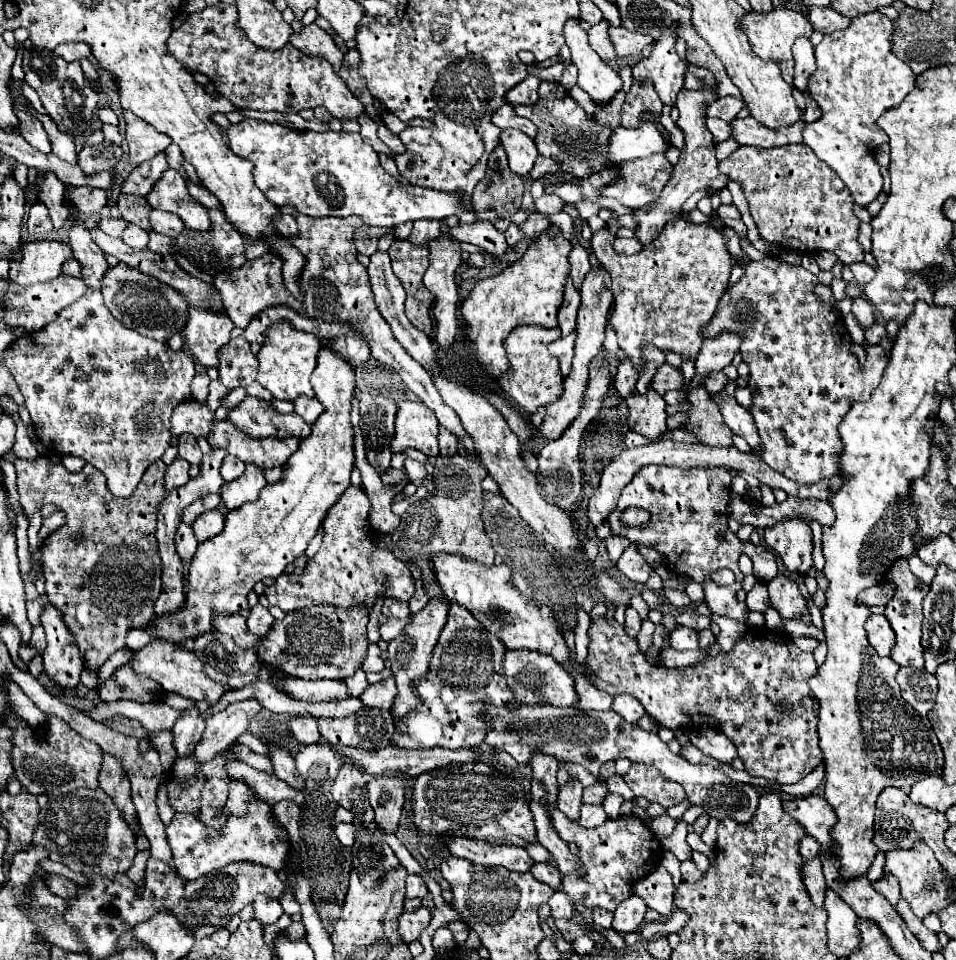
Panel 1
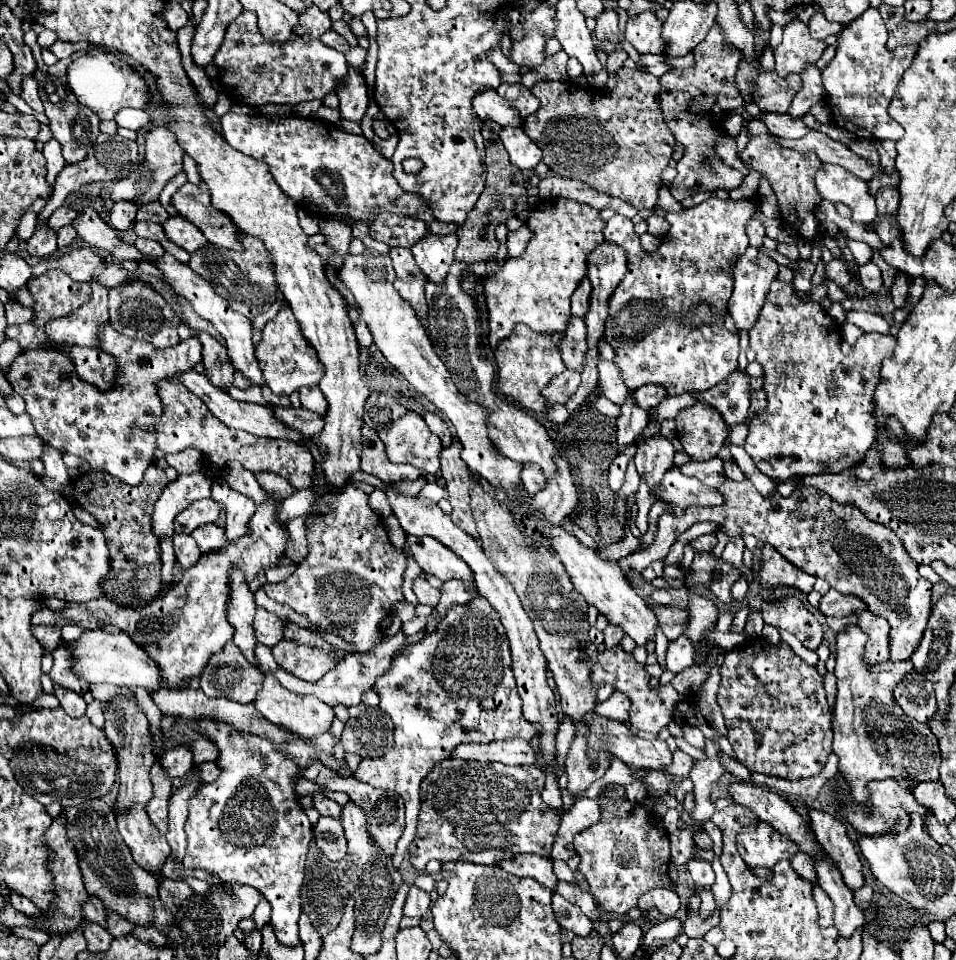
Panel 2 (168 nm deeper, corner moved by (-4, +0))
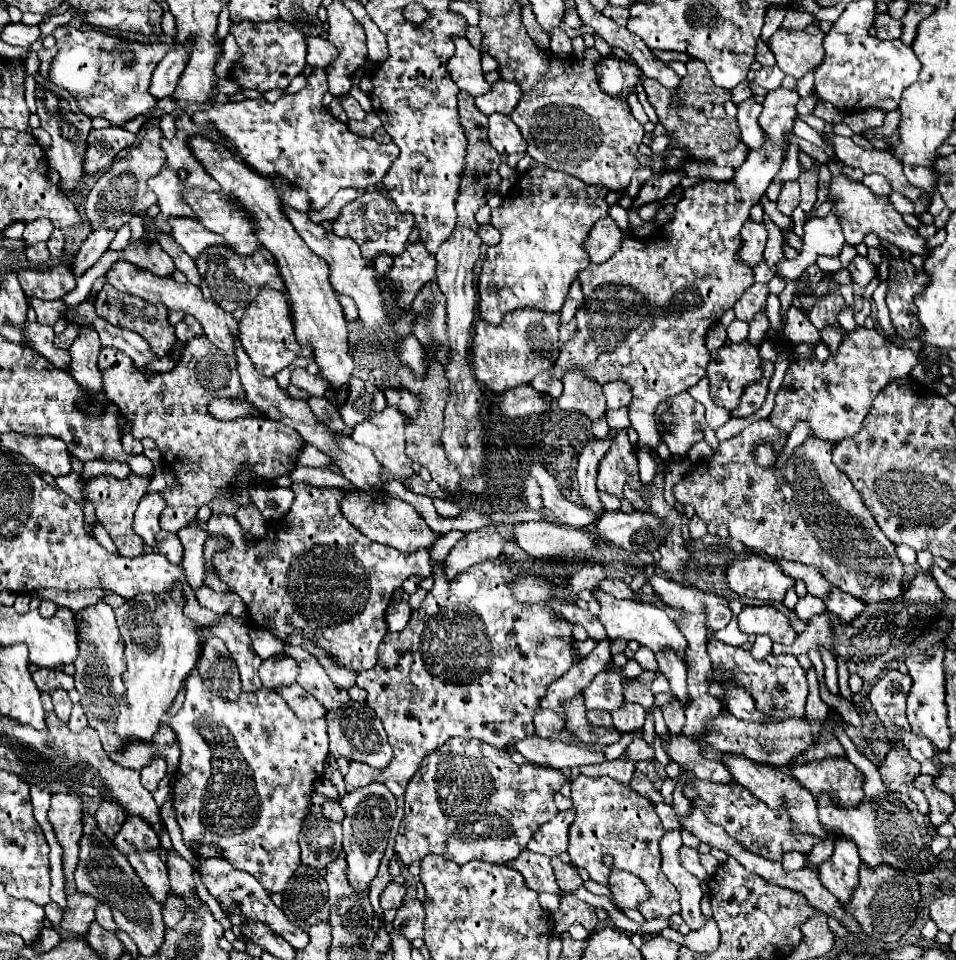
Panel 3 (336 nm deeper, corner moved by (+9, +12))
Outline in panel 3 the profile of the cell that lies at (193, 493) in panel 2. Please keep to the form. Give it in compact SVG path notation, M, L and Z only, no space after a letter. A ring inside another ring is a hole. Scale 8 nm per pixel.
M146 494L142 502L138 504L138 510L134 514L134 532L144 540L146 546L154 548L156 546L156 534L160 530L160 512L166 508L166 502L162 496L156 494Z

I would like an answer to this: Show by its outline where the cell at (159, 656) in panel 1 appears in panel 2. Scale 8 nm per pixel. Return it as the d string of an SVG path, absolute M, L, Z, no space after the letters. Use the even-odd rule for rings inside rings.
M89 630L75 642L69 642L71 646L71 656L73 656L73 672L83 678L89 684L99 684L99 682L109 682L115 686L129 686L129 688L145 688L149 692L159 686L159 666L151 662L149 654L127 634L105 634L101 630Z

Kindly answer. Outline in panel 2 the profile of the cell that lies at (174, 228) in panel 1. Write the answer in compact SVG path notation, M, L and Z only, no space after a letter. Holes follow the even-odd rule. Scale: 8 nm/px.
M169 216L163 224L163 230L171 242L185 248L187 252L193 252L207 244L207 238L201 234L199 228L195 228L187 218L183 216Z

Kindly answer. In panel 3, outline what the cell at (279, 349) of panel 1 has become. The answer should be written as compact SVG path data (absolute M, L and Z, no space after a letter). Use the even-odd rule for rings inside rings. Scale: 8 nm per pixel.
M262 290L246 308L242 320L240 320L240 340L250 356L254 368L262 376L274 376L282 368L286 368L294 358L310 358L312 348L298 344L294 336L294 320L292 320L292 310L288 304L286 294L278 290Z

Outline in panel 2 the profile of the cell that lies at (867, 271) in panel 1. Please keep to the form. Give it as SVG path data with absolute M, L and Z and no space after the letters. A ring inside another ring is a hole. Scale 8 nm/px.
M867 262L867 264L859 266L859 280L861 280L861 286L867 292L877 292L881 288L881 284L883 284L881 282L881 272L873 262Z

